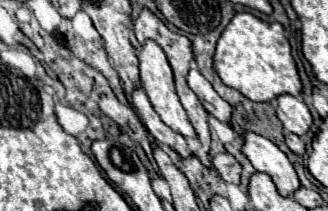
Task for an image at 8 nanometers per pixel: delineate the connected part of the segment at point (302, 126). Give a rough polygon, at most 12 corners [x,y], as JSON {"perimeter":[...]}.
{"perimeter":[[290,94],[276,98],[286,132],[304,136],[312,126],[308,106]]}

